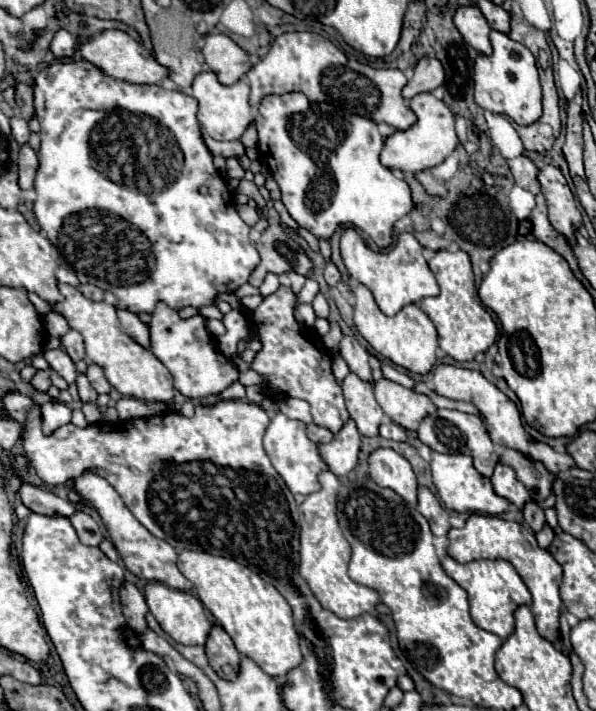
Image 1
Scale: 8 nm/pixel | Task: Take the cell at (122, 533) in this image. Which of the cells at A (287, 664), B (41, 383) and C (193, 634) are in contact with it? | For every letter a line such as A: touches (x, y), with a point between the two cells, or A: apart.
A: touches (182, 573)
B: apart
C: touches (170, 587)

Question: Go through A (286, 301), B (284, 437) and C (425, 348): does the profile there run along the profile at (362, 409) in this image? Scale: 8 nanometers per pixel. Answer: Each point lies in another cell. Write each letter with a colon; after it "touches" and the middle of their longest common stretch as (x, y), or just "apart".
A: touches (344, 401)
B: apart
C: apart

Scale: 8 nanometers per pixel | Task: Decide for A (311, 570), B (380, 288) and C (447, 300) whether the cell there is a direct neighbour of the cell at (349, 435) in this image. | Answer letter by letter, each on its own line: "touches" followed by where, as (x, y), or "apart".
A: touches (333, 473)
B: apart
C: apart

